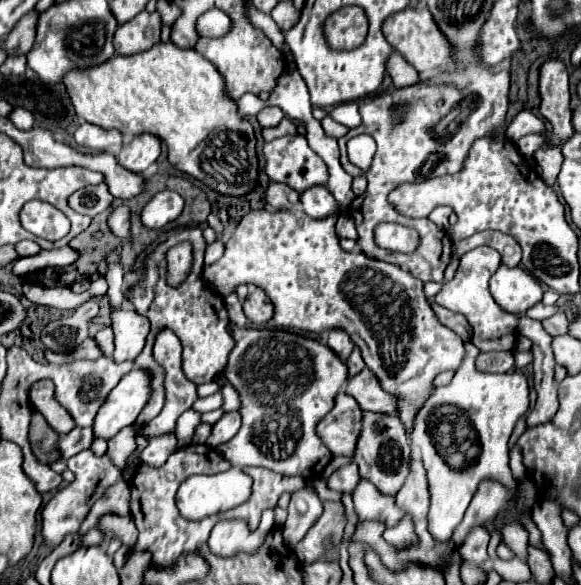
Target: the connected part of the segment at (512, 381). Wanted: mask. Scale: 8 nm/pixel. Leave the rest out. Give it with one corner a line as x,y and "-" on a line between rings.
471,342
464,346
465,355
456,376
448,386
436,388
434,396
426,400
412,432
412,444
420,448
428,476
428,532
438,542
450,540
482,480
492,478
508,488
516,487
508,468
508,440
516,422
530,408
529,384
524,374
478,372
474,360
480,351

